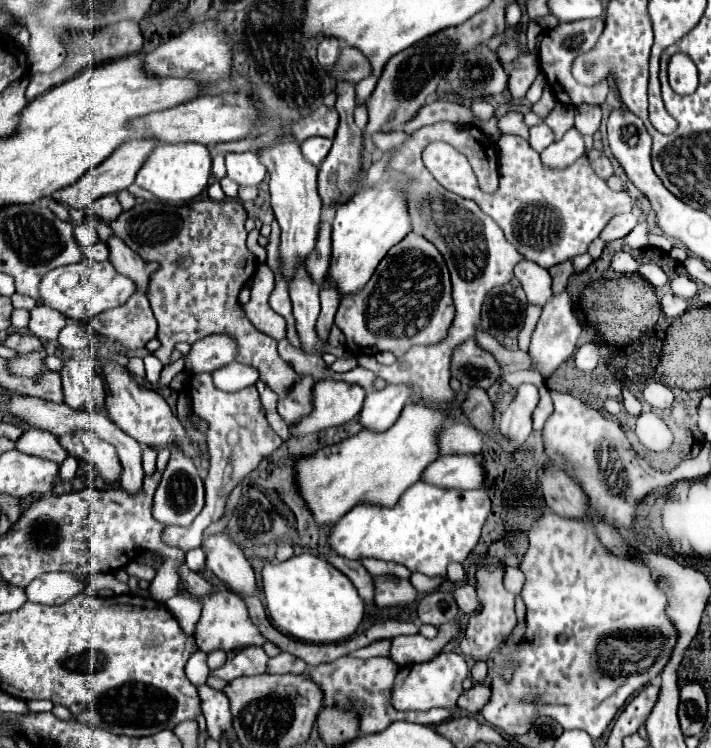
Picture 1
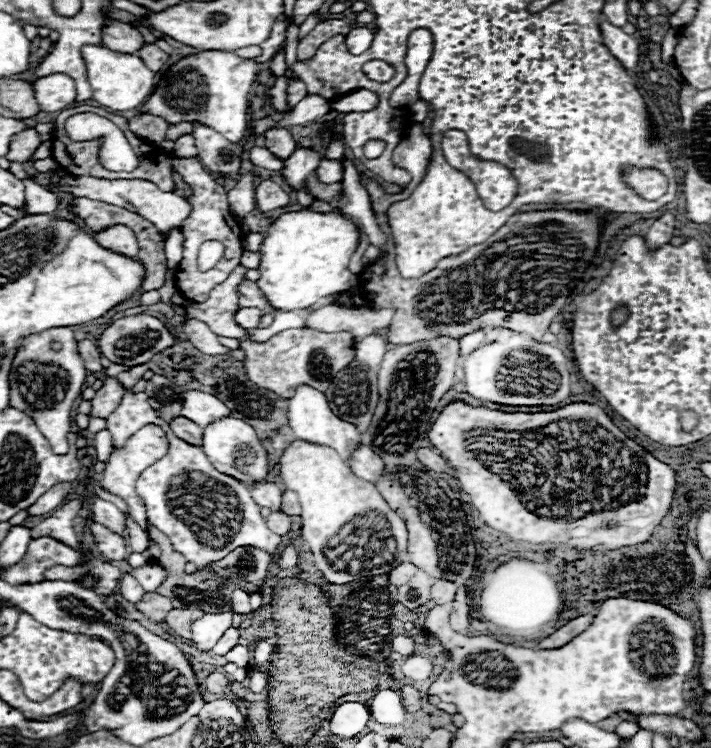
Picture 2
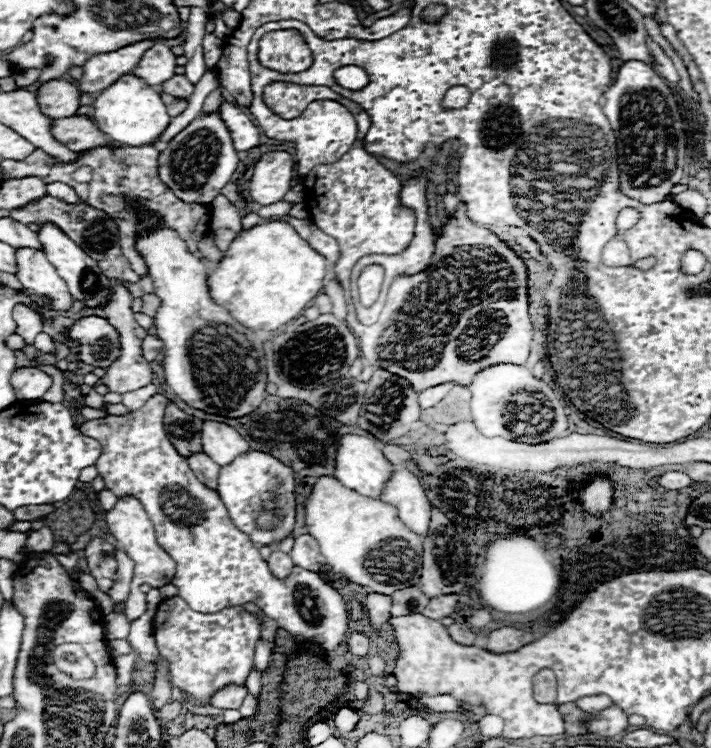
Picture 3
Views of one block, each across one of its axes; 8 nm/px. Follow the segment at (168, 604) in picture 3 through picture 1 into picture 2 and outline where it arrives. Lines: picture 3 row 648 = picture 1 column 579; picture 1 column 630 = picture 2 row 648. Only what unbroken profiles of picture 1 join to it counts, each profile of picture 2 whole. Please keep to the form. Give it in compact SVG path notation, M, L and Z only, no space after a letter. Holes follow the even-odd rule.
M220 612L220 614L204 614L200 620L192 624L192 642L198 646L198 650L206 652L210 650L222 634L232 626L232 614Z

